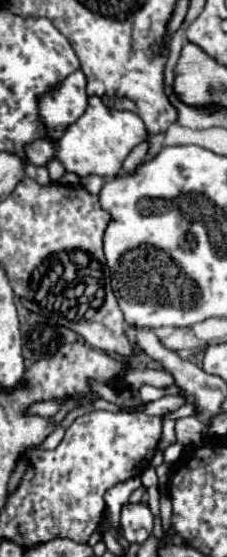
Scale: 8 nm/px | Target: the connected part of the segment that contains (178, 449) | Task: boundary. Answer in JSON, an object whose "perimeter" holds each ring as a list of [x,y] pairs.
{"perimeter":[[[173,444],[173,446],[169,446],[163,454],[165,454],[165,464],[167,466],[173,466],[173,464],[177,464],[179,462],[179,458],[181,458],[181,454],[183,454],[183,446],[179,446],[179,444]]]}

